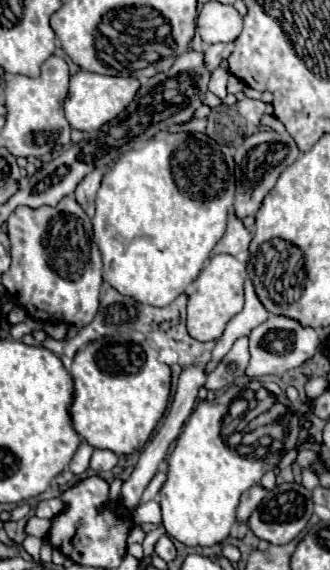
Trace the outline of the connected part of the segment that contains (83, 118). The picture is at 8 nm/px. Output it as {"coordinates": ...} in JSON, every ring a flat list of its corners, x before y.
{"coordinates":[[80,70,70,76,70,90,64,100,64,116,72,128,82,132,92,132,106,124,108,120,116,118,136,96,140,82,136,78,122,78,122,76,102,76,88,70]]}

